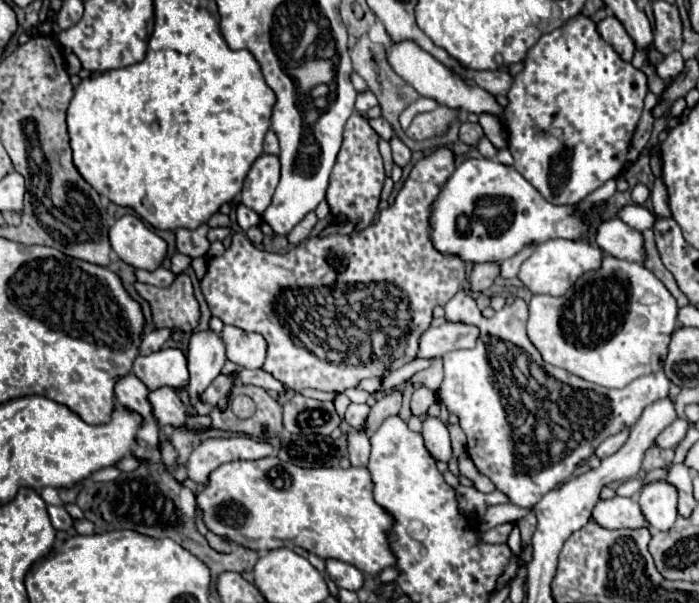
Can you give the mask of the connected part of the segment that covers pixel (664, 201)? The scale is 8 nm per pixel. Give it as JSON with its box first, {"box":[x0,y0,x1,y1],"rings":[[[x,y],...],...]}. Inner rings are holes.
{"box":[650,178,671,218],"rings":[[[656,178],[651,189],[650,198],[653,204],[653,212],[657,217],[667,218],[671,216],[671,211],[668,206],[667,189],[661,178]]]}

